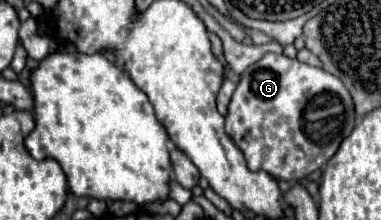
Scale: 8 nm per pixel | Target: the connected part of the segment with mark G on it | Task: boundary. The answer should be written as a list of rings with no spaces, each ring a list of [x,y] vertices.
[[[267,53],[255,65],[249,65],[243,71],[225,115],[225,131],[241,149],[251,171],[265,171],[275,179],[295,183],[313,173],[317,163],[321,169],[337,153],[341,141],[355,127],[355,121],[357,117],[353,111],[351,95],[335,75],[285,55]]]

